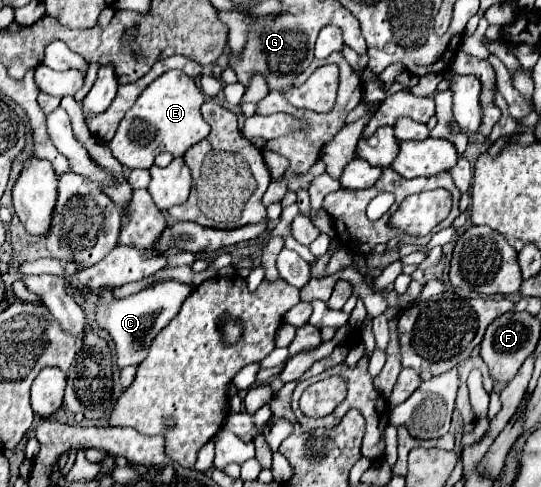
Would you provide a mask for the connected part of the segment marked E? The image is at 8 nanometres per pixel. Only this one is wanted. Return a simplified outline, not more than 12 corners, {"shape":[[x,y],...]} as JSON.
{"shape":[[166,71],[122,119],[112,155],[150,169],[210,133],[192,77]]}

